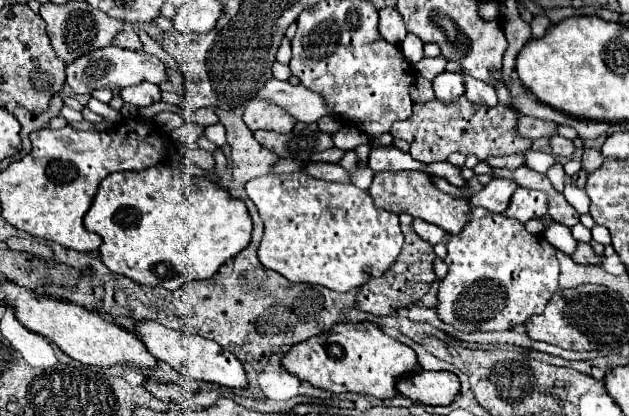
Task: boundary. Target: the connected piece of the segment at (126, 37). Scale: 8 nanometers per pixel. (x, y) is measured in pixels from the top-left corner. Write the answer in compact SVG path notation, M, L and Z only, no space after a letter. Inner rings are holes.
M126 27L124 31L120 31L114 39L114 45L116 47L122 47L122 49L134 49L134 51L142 51L142 43L136 35L136 31L132 27Z

